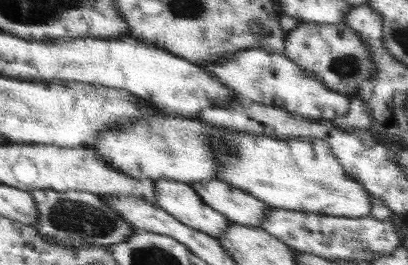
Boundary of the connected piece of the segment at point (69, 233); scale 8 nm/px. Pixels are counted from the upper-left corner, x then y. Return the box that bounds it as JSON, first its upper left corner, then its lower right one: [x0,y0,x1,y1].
[30,189,137,247]

